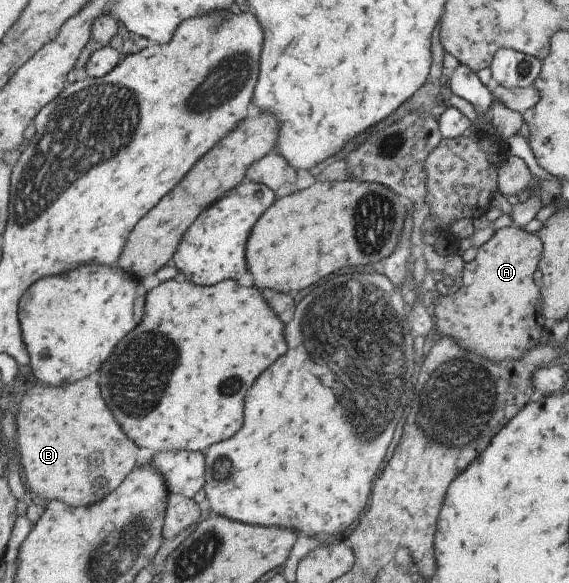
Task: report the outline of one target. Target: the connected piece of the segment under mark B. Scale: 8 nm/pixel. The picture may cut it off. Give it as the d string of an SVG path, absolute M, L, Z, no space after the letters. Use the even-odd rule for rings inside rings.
M83 379L65 387L53 387L38 381L26 391L19 405L18 451L25 485L35 496L34 501L63 501L71 507L87 507L113 493L129 473L135 471L140 445L121 429L95 379ZM93 451L109 453L107 461L97 467L99 471L91 471Z

